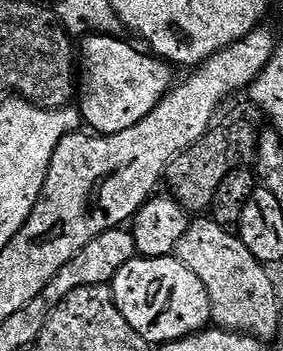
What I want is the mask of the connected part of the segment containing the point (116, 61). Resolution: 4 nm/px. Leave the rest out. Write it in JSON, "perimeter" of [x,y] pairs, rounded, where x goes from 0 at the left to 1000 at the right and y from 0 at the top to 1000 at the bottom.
{"perimeter":[[[311,100],[276,128],[276,308],[293,353],[339,385],[445,373],[473,350],[502,350],[615,239],[597,177],[424,111],[410,100]]]}

